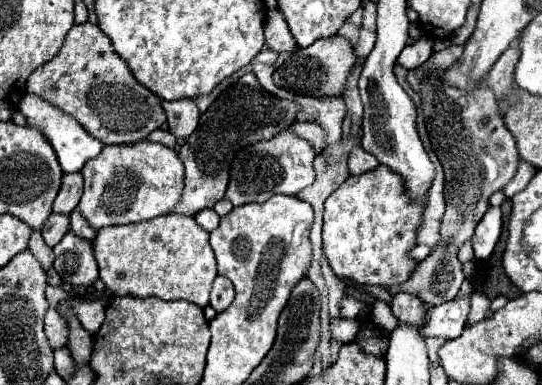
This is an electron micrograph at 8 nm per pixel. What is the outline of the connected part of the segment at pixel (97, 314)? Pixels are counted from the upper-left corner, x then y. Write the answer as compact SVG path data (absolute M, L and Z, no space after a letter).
M71 300L71 306L73 306L73 314L79 318L79 322L87 332L93 334L99 330L99 326L105 320L105 308L107 308L105 300L93 300L93 302Z

